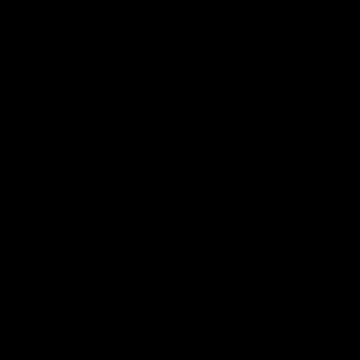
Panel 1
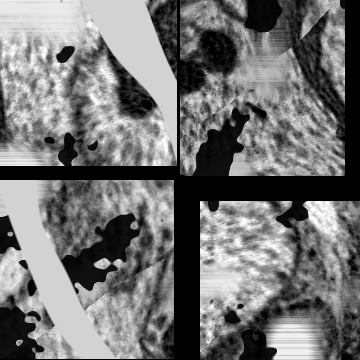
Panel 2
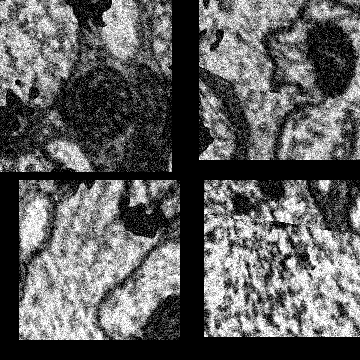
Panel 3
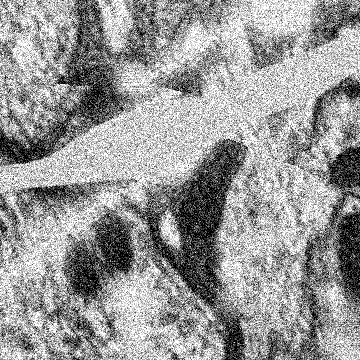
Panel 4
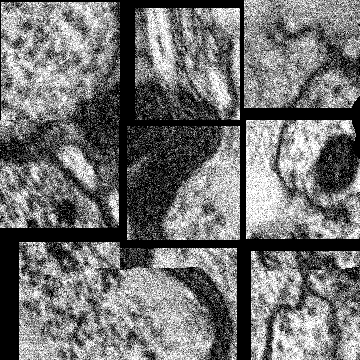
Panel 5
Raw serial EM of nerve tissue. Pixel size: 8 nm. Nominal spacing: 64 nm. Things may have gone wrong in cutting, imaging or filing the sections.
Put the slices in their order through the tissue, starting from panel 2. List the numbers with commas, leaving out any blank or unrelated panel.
2, 4, 3, 5

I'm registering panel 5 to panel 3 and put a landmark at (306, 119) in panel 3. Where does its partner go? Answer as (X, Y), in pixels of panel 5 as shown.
(289, 325)

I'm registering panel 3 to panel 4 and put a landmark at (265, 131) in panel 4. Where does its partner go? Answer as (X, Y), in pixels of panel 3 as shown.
(78, 283)

